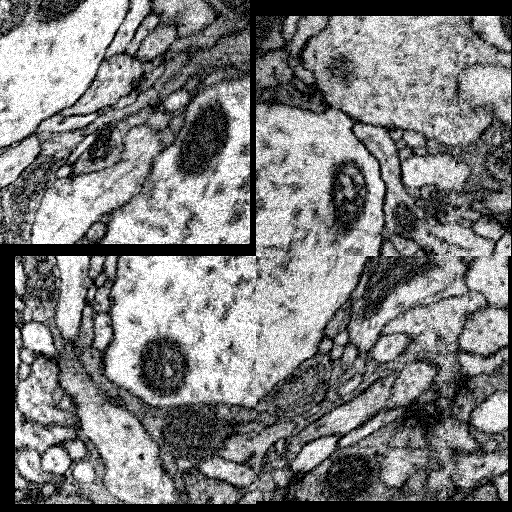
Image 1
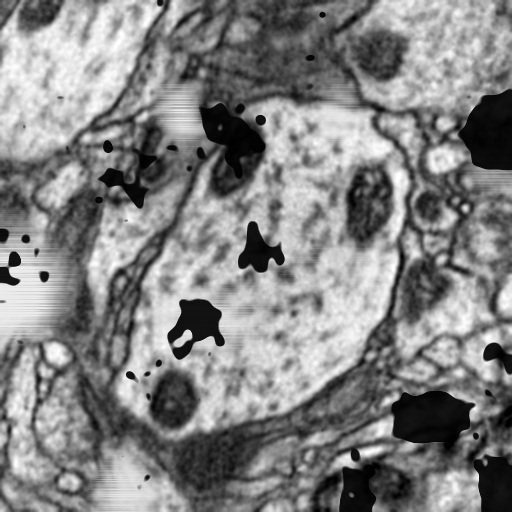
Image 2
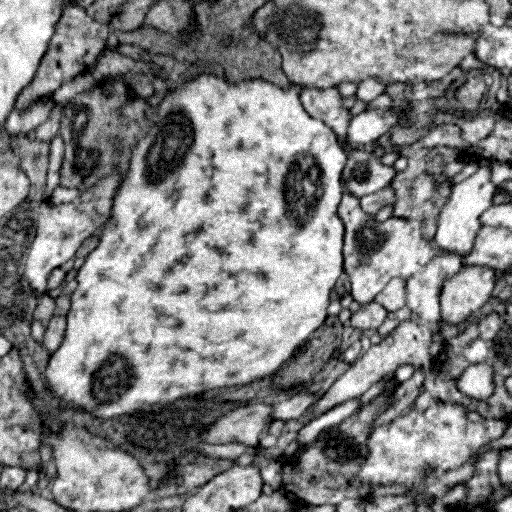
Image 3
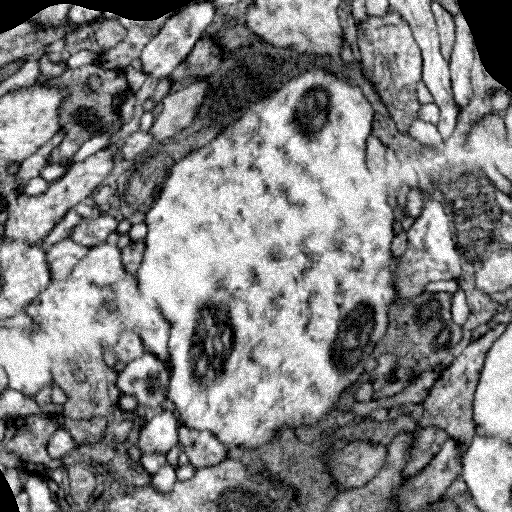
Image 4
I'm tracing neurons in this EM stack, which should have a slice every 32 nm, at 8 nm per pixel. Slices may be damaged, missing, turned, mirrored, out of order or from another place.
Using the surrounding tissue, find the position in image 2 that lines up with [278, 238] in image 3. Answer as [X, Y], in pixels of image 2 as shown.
[337, 262]

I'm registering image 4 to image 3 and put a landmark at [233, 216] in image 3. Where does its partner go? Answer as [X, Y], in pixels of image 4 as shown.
[277, 291]

